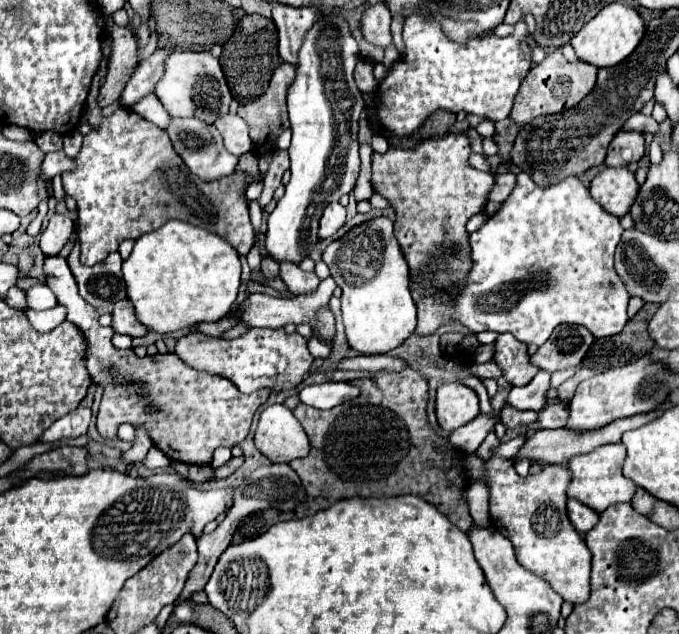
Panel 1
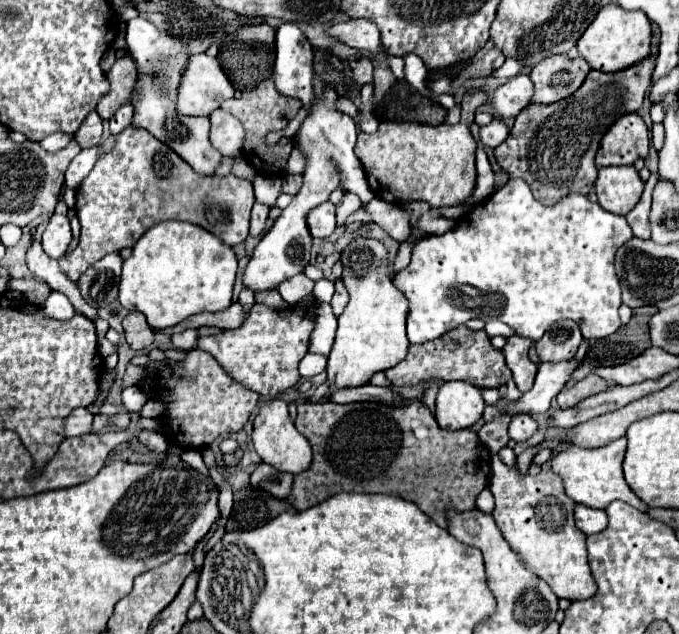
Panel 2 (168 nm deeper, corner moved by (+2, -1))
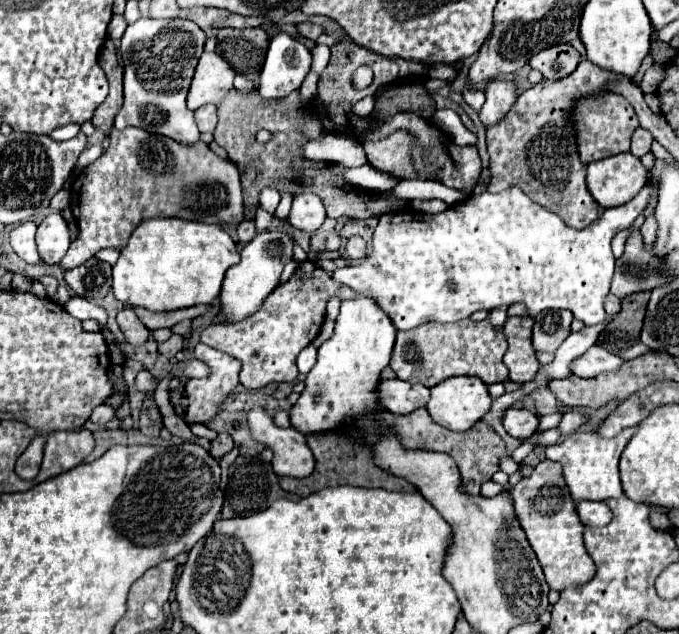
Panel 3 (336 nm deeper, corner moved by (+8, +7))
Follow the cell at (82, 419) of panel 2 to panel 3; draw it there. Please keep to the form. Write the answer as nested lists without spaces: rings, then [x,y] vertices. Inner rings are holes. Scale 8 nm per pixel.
[[[101,404],[101,406],[97,406],[95,410],[93,410],[93,414],[91,414],[91,424],[95,424],[95,426],[105,426],[109,420],[113,420],[115,418],[115,410],[111,408],[111,406],[107,406],[107,404]]]

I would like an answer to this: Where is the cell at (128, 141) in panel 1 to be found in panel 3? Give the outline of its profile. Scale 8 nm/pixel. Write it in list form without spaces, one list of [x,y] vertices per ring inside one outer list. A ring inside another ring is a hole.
[[[125,128],[111,130],[109,134],[109,150],[97,158],[89,168],[73,181],[70,207],[79,226],[79,238],[71,242],[65,258],[61,260],[61,268],[69,270],[81,266],[89,258],[93,258],[103,248],[123,250],[131,232],[147,218],[185,218],[205,224],[241,224],[243,222],[243,196],[239,184],[239,170],[231,160],[219,158],[205,142],[195,142],[181,146],[171,138],[161,138],[141,128]]]

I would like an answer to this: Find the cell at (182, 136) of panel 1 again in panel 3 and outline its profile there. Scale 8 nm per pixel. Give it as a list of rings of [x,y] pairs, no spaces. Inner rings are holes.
[[[139,18],[127,26],[119,46],[125,68],[125,104],[115,118],[115,128],[137,126],[175,138],[181,144],[199,142],[193,112],[187,108],[187,90],[203,54],[205,40],[205,32],[191,20]]]

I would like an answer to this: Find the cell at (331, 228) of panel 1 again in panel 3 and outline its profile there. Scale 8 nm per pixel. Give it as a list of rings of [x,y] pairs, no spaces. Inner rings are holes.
[[[315,194],[295,196],[287,222],[297,230],[305,230],[305,232],[319,230],[321,224],[325,222],[325,208],[321,198]]]

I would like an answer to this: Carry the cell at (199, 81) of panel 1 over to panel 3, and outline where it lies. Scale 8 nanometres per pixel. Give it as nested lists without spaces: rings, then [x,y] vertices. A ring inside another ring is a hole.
[[[205,52],[197,64],[187,106],[189,110],[197,110],[203,104],[219,106],[229,90],[233,90],[235,70],[215,52]]]

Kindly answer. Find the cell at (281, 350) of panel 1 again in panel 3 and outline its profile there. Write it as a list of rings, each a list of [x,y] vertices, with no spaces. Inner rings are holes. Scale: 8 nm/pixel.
[[[305,260],[297,266],[295,274],[277,286],[263,306],[247,318],[247,322],[237,324],[211,324],[201,332],[201,342],[207,346],[213,346],[215,350],[227,352],[243,362],[241,370],[241,384],[247,390],[263,388],[271,382],[293,382],[297,378],[297,356],[299,352],[311,344],[311,340],[319,334],[323,320],[325,320],[325,308],[331,298],[351,300],[355,298],[355,290],[351,290],[345,284],[339,284],[331,278],[329,272],[319,268],[315,262]]]

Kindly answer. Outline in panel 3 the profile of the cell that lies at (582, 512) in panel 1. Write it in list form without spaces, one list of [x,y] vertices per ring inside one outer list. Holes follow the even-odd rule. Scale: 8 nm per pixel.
[[[579,502],[577,512],[585,526],[607,526],[611,520],[611,510],[605,502]]]

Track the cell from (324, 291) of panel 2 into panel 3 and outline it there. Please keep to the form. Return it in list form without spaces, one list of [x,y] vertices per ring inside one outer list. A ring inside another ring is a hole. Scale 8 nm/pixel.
[[[653,176],[633,200],[619,208],[603,210],[601,216],[583,230],[569,228],[557,214],[535,204],[517,186],[499,194],[471,194],[465,202],[453,204],[441,214],[425,214],[417,210],[391,212],[379,218],[377,230],[373,232],[371,254],[359,266],[349,266],[347,270],[337,268],[333,278],[375,300],[397,330],[409,330],[433,320],[459,322],[477,310],[493,310],[501,304],[511,306],[517,302],[529,308],[531,318],[547,308],[567,308],[587,326],[599,324],[607,316],[603,300],[609,294],[615,266],[611,238],[635,222],[635,218],[647,208],[651,194]]]

